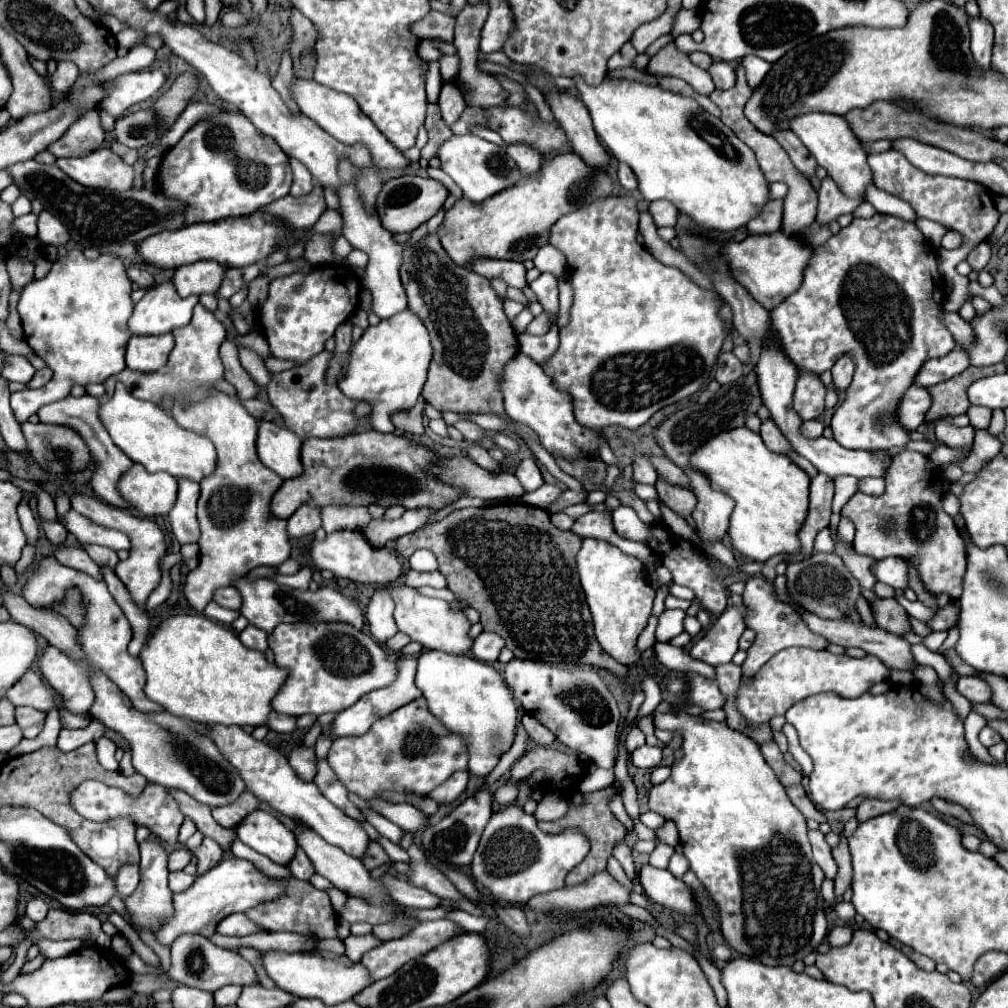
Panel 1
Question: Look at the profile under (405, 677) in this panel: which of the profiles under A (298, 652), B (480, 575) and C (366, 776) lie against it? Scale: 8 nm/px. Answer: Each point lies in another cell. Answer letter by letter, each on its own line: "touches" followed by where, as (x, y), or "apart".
A: touches (373, 690)
B: apart
C: touches (378, 718)

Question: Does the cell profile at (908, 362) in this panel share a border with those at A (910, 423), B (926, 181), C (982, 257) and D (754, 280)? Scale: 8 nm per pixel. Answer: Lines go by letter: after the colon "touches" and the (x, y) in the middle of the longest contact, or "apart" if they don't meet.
A: touches (897, 411)
B: touches (938, 268)
C: apart
D: touches (800, 283)

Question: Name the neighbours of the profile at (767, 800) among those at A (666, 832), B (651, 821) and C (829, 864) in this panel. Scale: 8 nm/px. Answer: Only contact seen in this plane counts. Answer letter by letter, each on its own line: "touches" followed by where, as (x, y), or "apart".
A: touches (676, 828)
B: touches (658, 814)
C: touches (813, 858)

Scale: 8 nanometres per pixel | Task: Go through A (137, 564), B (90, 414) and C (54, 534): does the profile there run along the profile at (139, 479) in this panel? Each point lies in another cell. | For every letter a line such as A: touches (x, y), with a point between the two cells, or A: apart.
A: touches (140, 515)
B: touches (119, 492)
C: apart

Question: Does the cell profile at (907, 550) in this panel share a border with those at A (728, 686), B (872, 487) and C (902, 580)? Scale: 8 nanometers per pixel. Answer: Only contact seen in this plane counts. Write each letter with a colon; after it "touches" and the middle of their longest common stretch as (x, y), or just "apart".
A: apart
B: touches (878, 495)
C: touches (893, 556)

